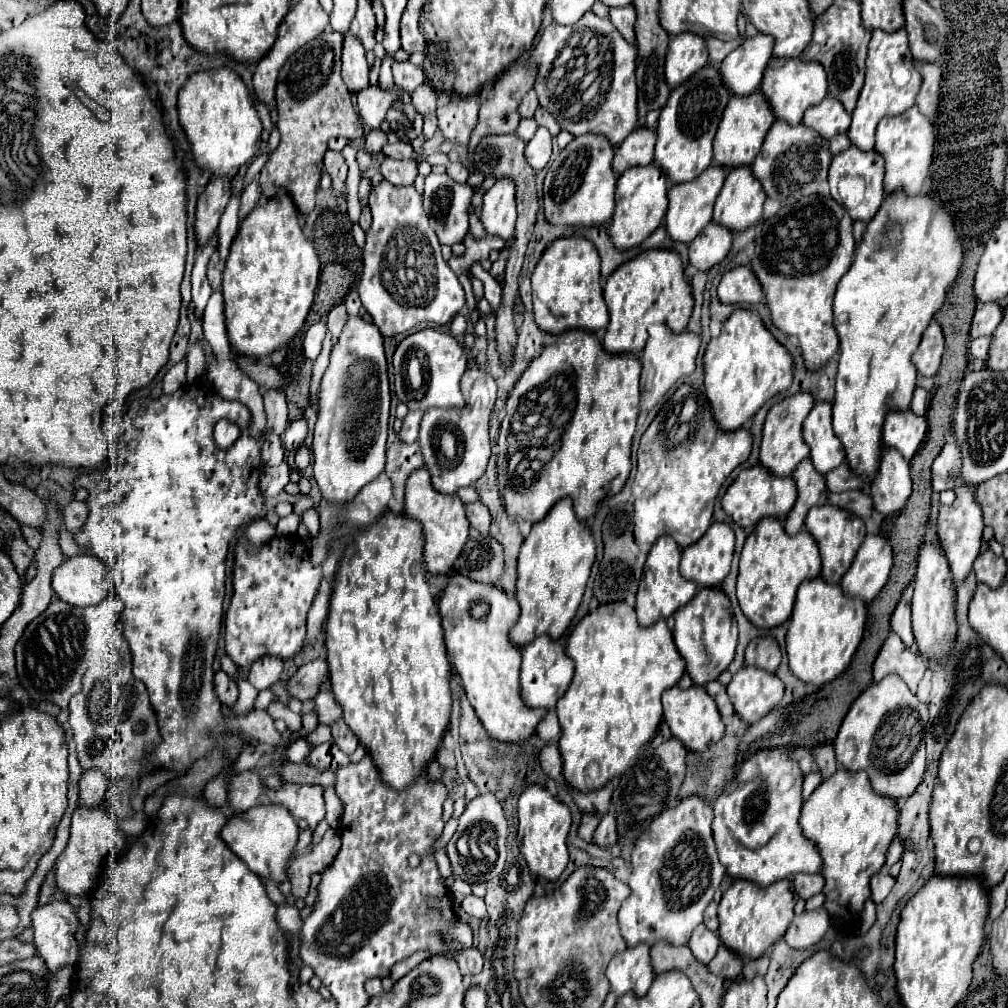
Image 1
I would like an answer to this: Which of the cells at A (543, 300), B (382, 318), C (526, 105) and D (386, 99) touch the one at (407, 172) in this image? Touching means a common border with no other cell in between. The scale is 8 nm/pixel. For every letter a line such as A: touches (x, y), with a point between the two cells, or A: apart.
A: apart
B: touches (396, 184)
C: apart
D: apart

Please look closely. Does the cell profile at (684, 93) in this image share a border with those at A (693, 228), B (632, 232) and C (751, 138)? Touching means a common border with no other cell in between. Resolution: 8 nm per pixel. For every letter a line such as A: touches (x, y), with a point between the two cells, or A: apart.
A: touches (694, 178)
B: touches (662, 171)
C: touches (716, 130)

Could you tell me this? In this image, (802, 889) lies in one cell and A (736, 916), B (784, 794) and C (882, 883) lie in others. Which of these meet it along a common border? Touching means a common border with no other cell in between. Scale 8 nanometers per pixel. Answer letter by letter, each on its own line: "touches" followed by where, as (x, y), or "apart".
A: touches (793, 888)
B: touches (804, 873)
C: apart

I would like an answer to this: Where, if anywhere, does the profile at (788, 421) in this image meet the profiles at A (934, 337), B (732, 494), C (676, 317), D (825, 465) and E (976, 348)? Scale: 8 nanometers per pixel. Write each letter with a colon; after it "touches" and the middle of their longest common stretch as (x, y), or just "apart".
A: apart
B: touches (771, 473)
C: apart
D: touches (801, 431)
E: apart

